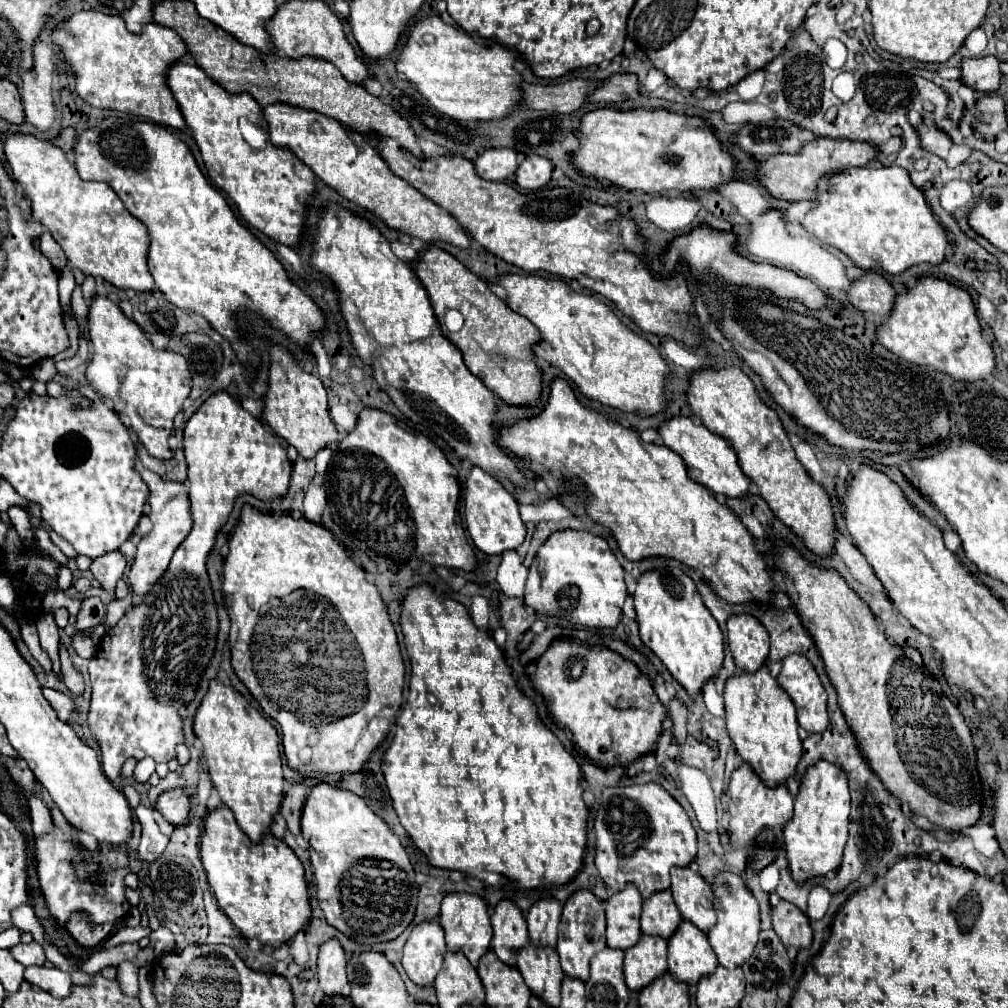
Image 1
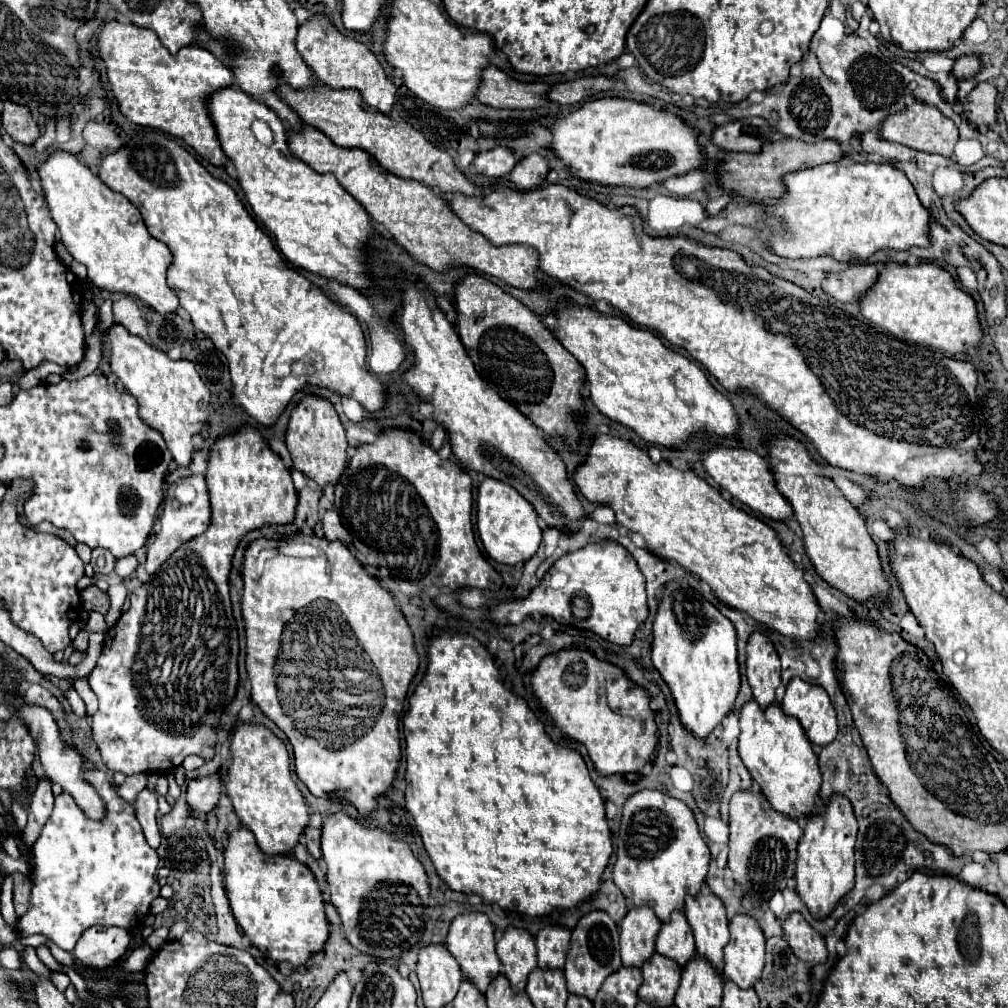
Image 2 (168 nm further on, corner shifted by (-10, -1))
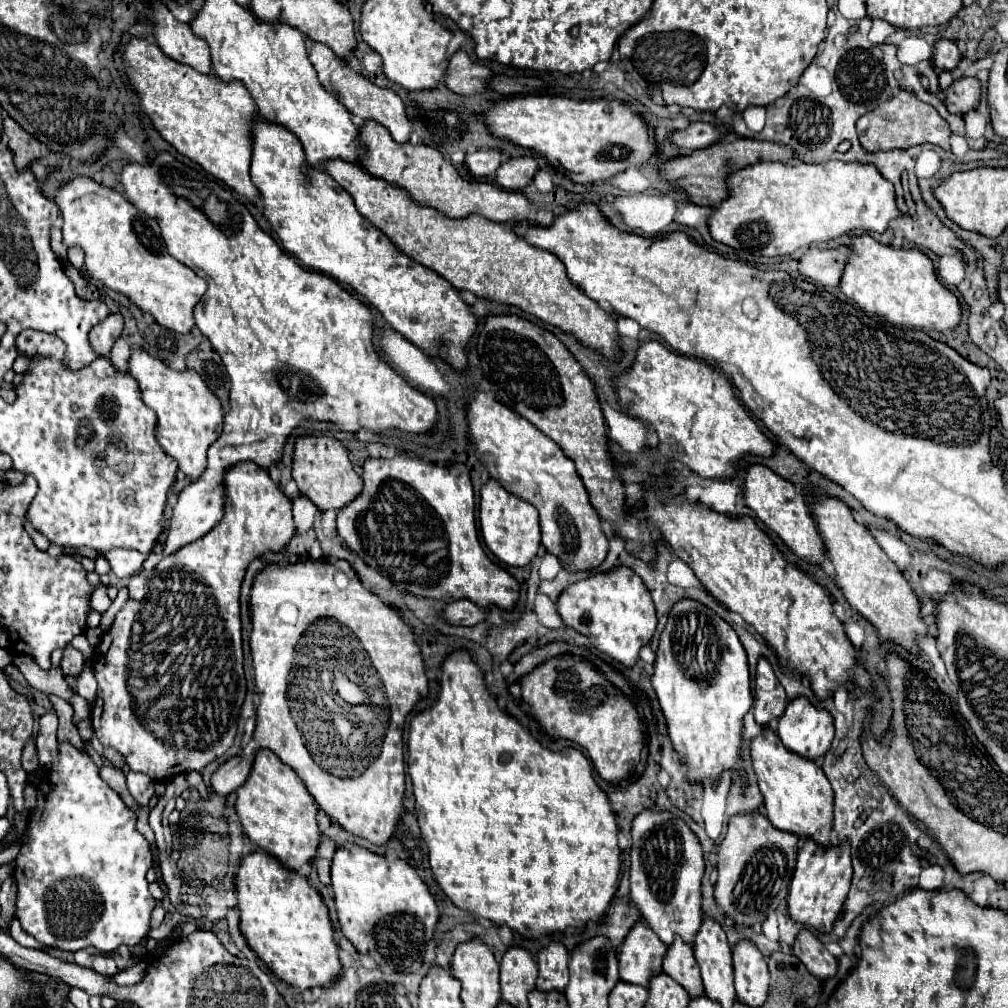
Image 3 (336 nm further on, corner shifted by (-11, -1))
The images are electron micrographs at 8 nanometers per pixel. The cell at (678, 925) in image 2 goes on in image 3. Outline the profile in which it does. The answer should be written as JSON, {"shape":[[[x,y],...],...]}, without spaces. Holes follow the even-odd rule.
{"shape":[[[676,937],[674,945],[668,949],[664,957],[664,973],[670,975],[676,983],[680,983],[690,999],[702,997],[704,987],[702,987],[700,967],[696,965],[692,947],[686,945],[680,937]]]}

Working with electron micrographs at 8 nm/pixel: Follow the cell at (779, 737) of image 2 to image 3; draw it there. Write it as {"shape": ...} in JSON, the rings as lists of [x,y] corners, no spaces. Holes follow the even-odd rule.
{"shape":[[[768,727],[760,737],[752,739],[750,755],[764,797],[768,821],[780,831],[796,833],[798,837],[810,837],[820,847],[828,847],[834,821],[834,793],[824,771],[814,761],[806,761],[804,757],[790,753],[780,743],[778,735]]]}

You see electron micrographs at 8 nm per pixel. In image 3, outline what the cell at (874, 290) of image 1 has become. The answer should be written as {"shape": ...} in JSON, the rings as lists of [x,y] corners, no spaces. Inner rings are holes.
{"shape":[[[806,249],[798,263],[800,273],[810,281],[824,287],[838,287],[846,259],[842,249]]]}

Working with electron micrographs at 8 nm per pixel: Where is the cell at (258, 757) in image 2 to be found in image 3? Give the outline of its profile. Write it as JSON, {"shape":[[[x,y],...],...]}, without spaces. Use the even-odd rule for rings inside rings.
{"shape":[[[262,749],[256,753],[250,777],[242,787],[238,787],[236,795],[236,813],[244,833],[260,849],[278,859],[290,871],[298,871],[314,859],[320,843],[320,829],[316,821],[318,805],[292,767],[282,763],[272,751]]]}

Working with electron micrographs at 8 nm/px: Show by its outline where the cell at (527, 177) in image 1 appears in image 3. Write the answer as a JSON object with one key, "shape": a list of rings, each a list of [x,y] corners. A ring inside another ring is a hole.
{"shape":[[[510,157],[502,163],[502,167],[498,167],[496,183],[504,189],[518,191],[532,183],[536,171],[538,171],[538,163],[534,157]]]}

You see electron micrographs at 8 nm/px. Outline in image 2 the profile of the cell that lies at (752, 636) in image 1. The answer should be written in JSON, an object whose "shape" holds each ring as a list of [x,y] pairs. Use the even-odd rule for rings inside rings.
{"shape":[[[751,633],[747,641],[747,681],[753,689],[753,697],[761,707],[767,707],[775,699],[775,689],[781,683],[781,661],[773,641],[763,633]]]}

